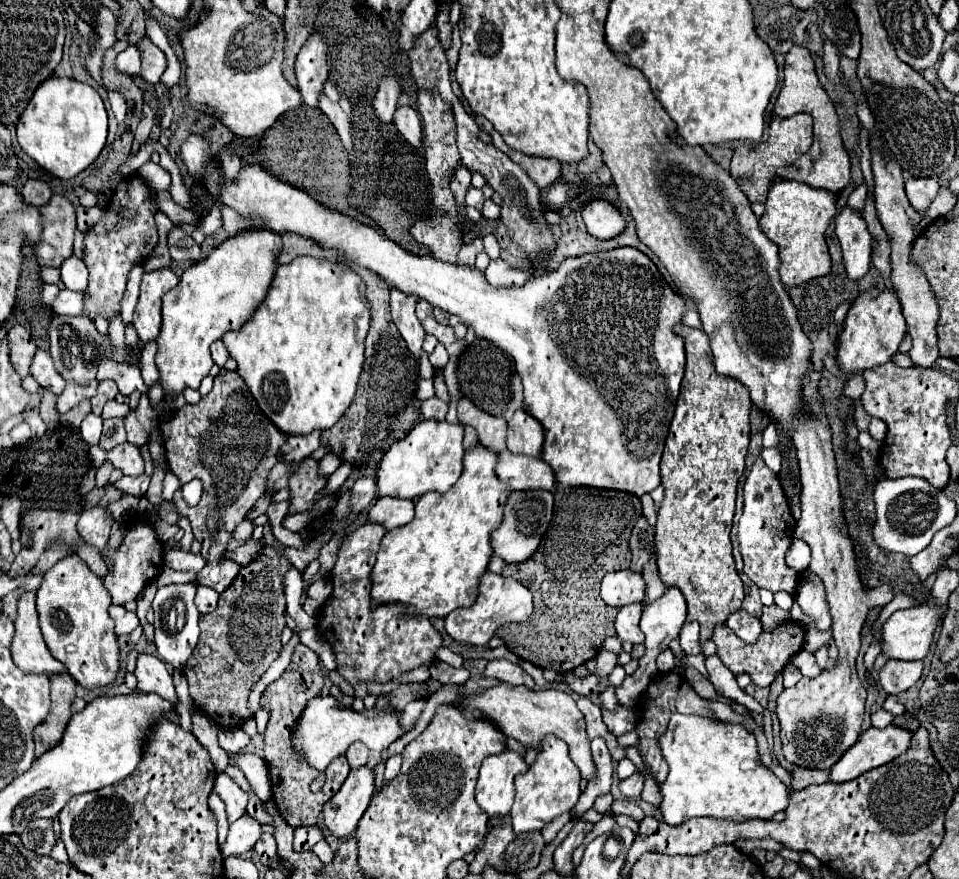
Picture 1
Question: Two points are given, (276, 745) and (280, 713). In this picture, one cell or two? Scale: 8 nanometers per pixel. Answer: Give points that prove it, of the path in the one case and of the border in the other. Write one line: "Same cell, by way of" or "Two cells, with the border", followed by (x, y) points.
Same cell, by way of (274, 728)

